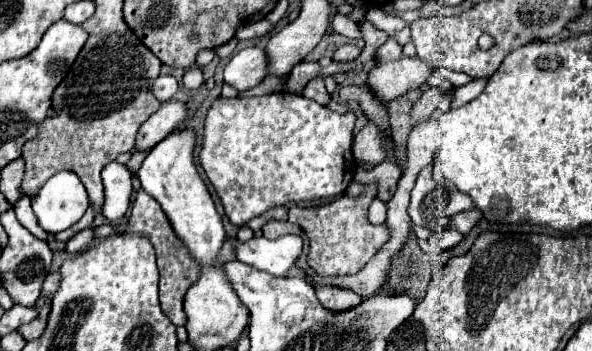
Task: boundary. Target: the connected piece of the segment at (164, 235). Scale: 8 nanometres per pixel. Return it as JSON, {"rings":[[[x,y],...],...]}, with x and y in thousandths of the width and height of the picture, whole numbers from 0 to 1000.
{"rings":[[[242,536],[231,547],[228,581],[221,593],[221,621],[218,621],[218,667],[242,667],[248,672],[262,712],[265,712],[265,758],[269,758],[269,855],[272,855],[272,883],[282,895],[282,906],[296,923],[296,929],[309,929],[316,917],[316,900],[309,889],[309,849],[313,832],[333,803],[333,786],[340,775],[336,752],[326,741],[326,729],[319,729],[319,712],[313,707],[309,684],[292,661],[292,644],[285,638],[285,621],[279,615],[279,604],[272,598],[272,587],[262,575],[262,564],[255,564],[248,547],[242,547]]]}

